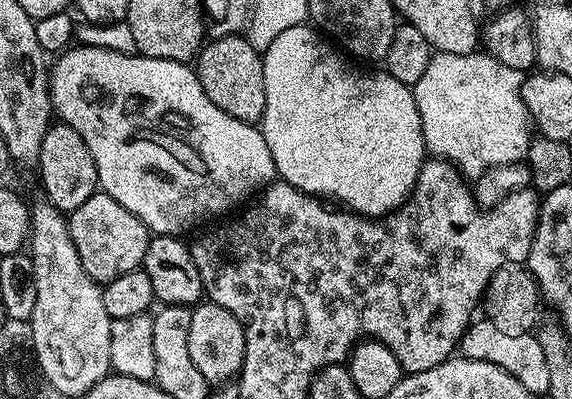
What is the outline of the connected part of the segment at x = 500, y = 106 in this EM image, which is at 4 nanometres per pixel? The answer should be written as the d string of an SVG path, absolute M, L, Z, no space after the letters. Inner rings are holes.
M485 51L465 55L434 52L421 79L412 86L414 102L417 103L418 114L421 117L426 150L432 156L450 161L467 179L478 179L493 166L522 162L527 156L531 142L531 129L522 101L525 77L524 70L508 67Z

